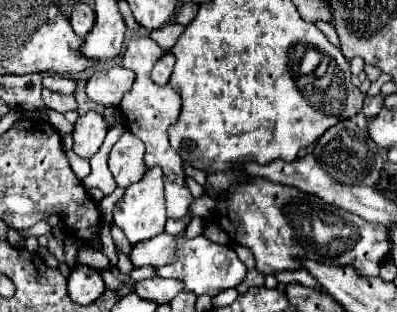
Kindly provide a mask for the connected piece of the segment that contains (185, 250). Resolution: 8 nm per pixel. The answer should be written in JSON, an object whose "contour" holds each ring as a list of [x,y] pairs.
{"contour":[[[196,236],[192,240],[188,238],[178,238],[178,250],[176,250],[176,262],[164,268],[158,268],[158,274],[162,278],[178,278],[184,282],[186,292],[194,292],[196,296],[200,294],[210,294],[216,296],[226,288],[236,288],[244,278],[246,278],[246,266],[238,260],[236,252],[230,246],[220,246],[204,236]]]}

